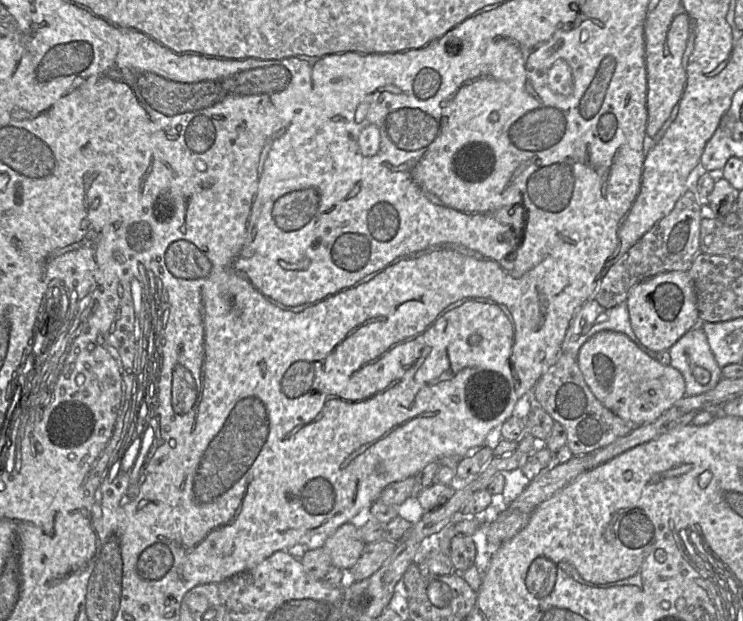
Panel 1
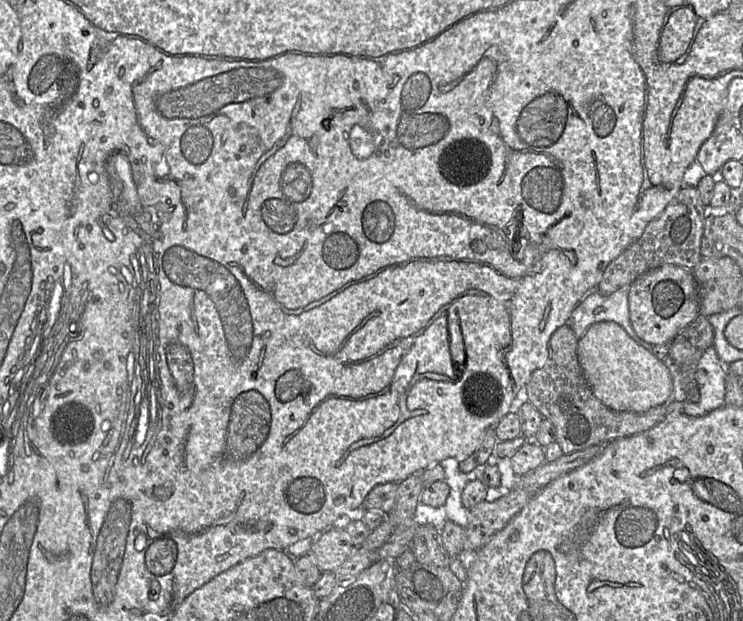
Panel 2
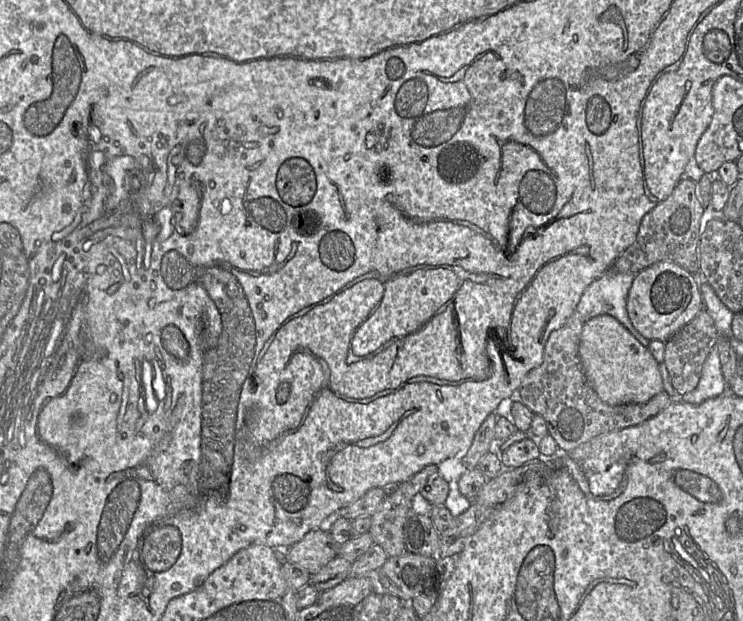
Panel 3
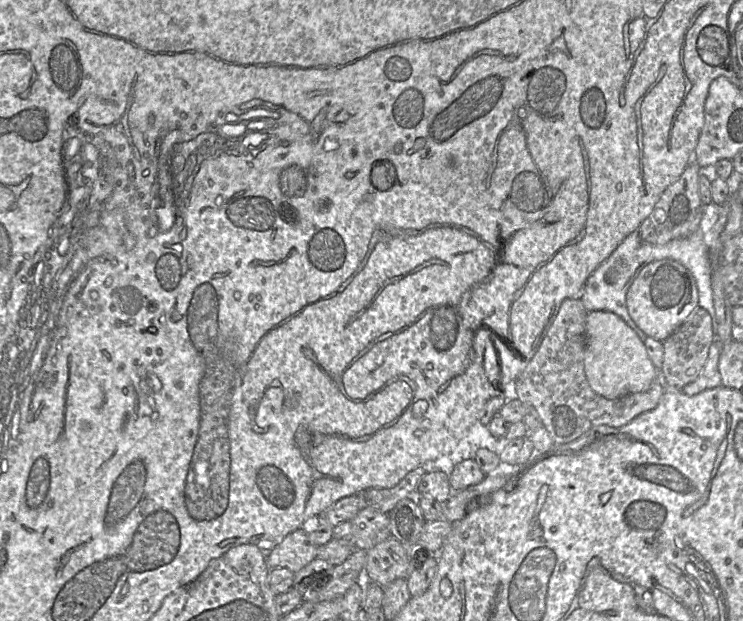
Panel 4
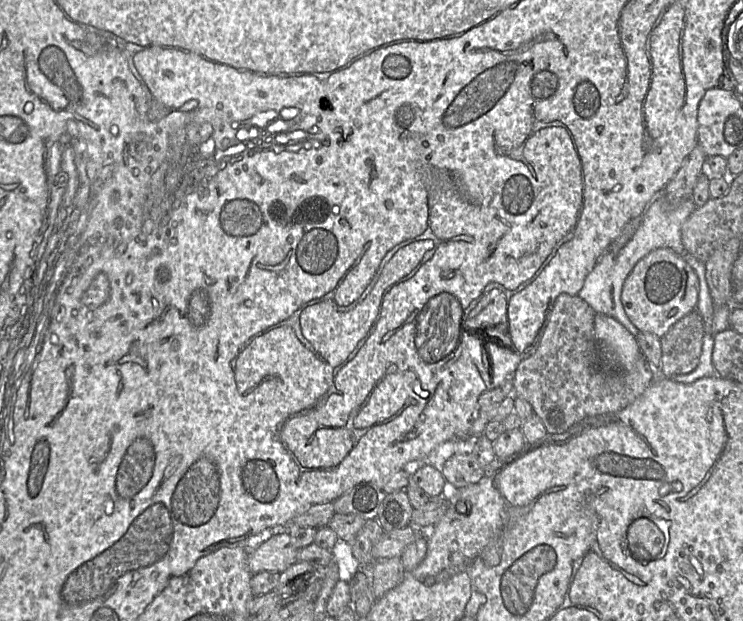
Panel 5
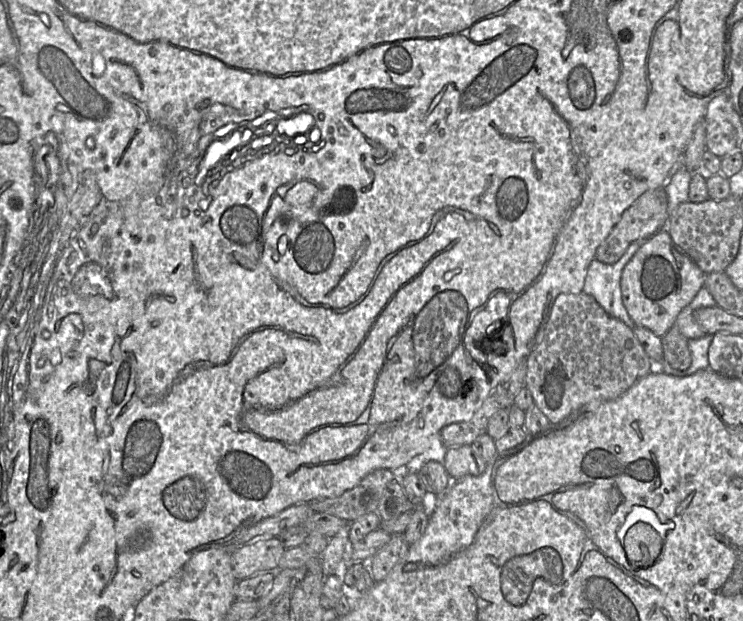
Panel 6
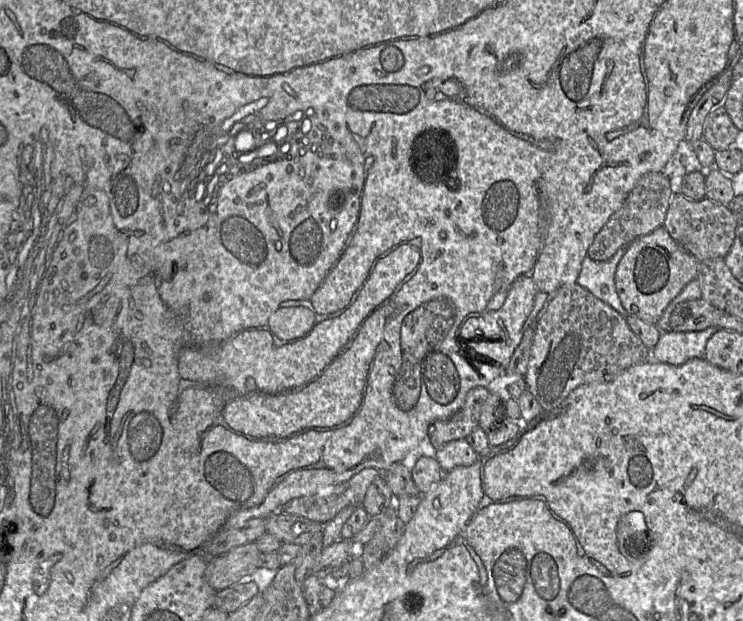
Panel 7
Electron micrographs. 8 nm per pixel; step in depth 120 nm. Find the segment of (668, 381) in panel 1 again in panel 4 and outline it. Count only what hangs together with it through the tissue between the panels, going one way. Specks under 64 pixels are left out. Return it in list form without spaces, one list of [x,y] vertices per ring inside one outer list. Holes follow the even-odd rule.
[[[597,310],[588,312],[586,318],[584,371],[587,381],[594,392],[607,399],[618,399],[628,394],[648,390],[657,378],[658,369],[650,360],[643,341],[623,319],[611,311]]]

